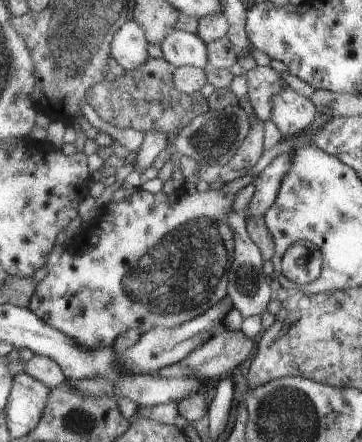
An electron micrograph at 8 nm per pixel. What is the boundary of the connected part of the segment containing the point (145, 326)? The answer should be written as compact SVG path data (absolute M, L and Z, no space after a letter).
M184 187L176 190L174 195L158 193L151 194L148 190L134 190L132 195L124 200L112 202L104 206L89 227L84 229L77 235L74 244L64 250L64 254L60 256L60 260L51 266L44 280L37 285L35 296L32 297L31 304L28 309L37 317L48 324L50 328L56 328L58 332L62 332L66 338L76 340L78 346L82 346L84 350L104 350L115 346L115 342L119 339L120 334L127 333L128 330L140 330L140 333L148 333L148 330L161 328L176 328L186 324L186 322L199 317L200 314L207 313L212 306L218 305L227 297L228 270L232 266L232 260L235 256L234 230L228 224L228 214L234 210L236 202L236 193L224 194L222 190L209 189L207 192L196 192L196 194L188 194Z

